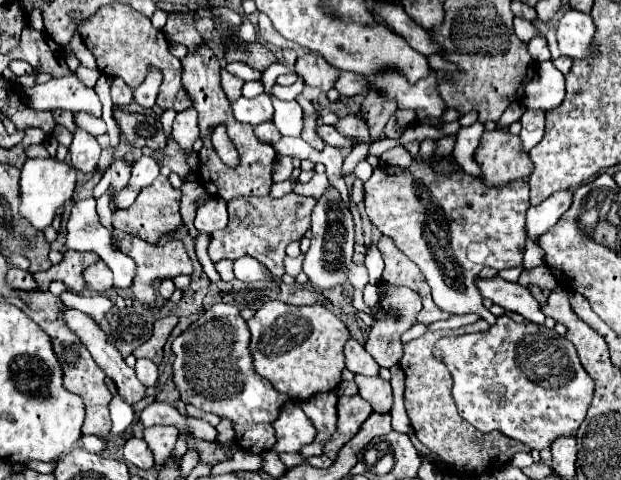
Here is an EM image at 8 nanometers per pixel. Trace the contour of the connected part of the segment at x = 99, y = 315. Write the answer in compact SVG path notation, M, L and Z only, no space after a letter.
M63 291L63 293L59 295L59 299L63 299L63 303L65 303L67 307L75 307L75 309L79 309L79 311L87 311L97 323L101 323L103 331L109 335L109 341L113 343L113 335L111 335L109 325L107 325L107 321L105 321L105 313L115 305L111 299L107 299L107 297L103 297L103 295L83 297L83 295L73 293L73 291Z

